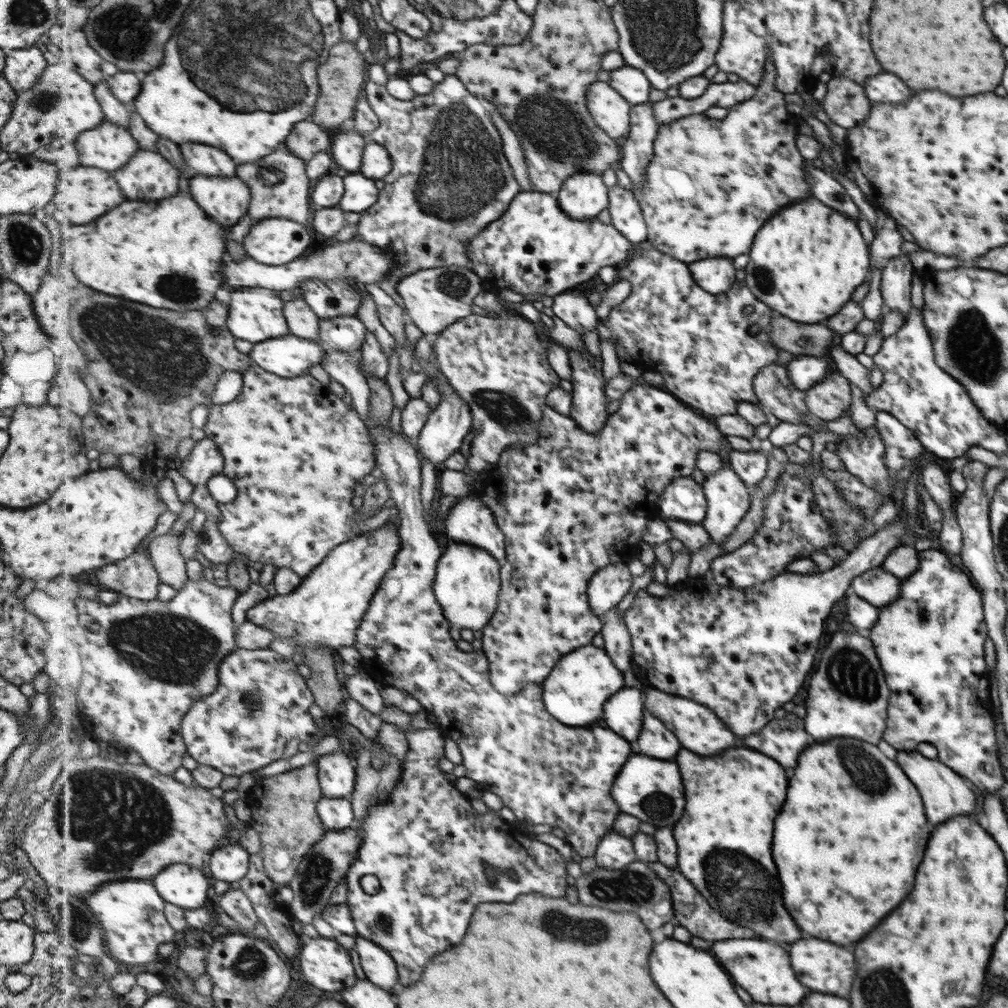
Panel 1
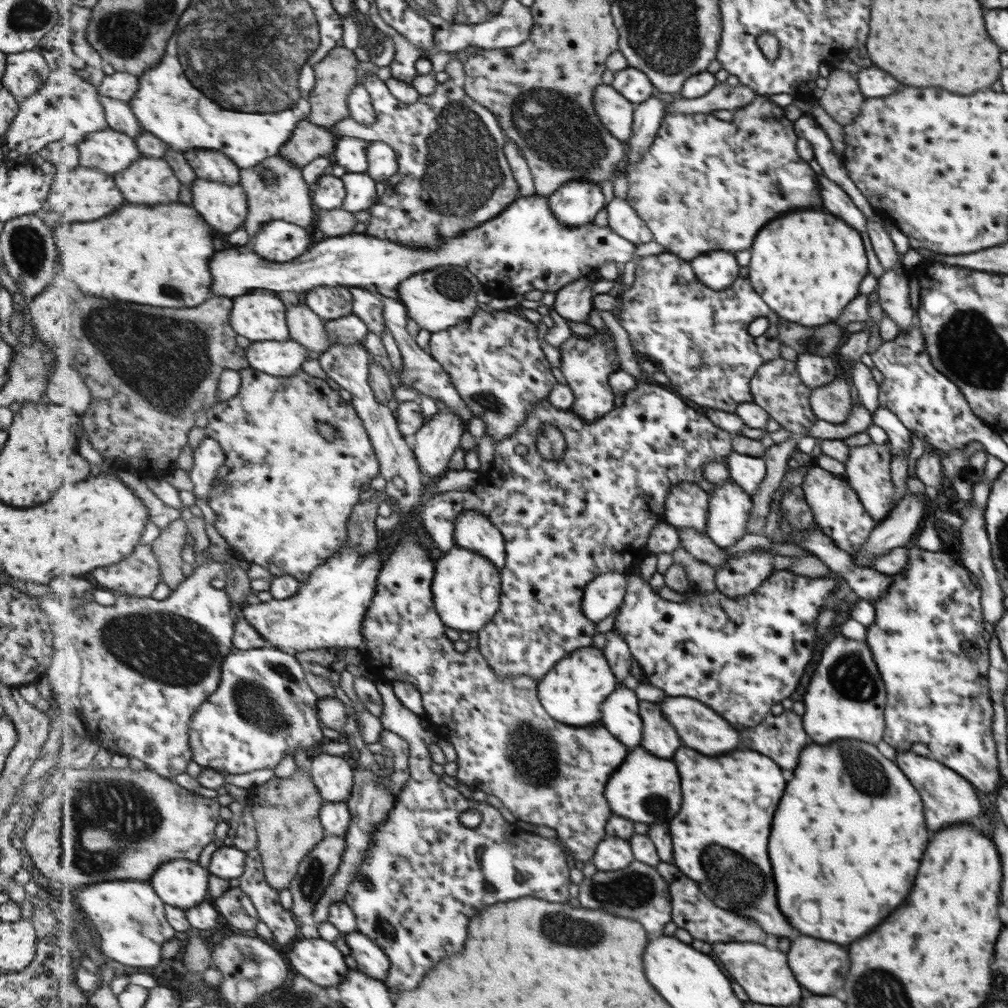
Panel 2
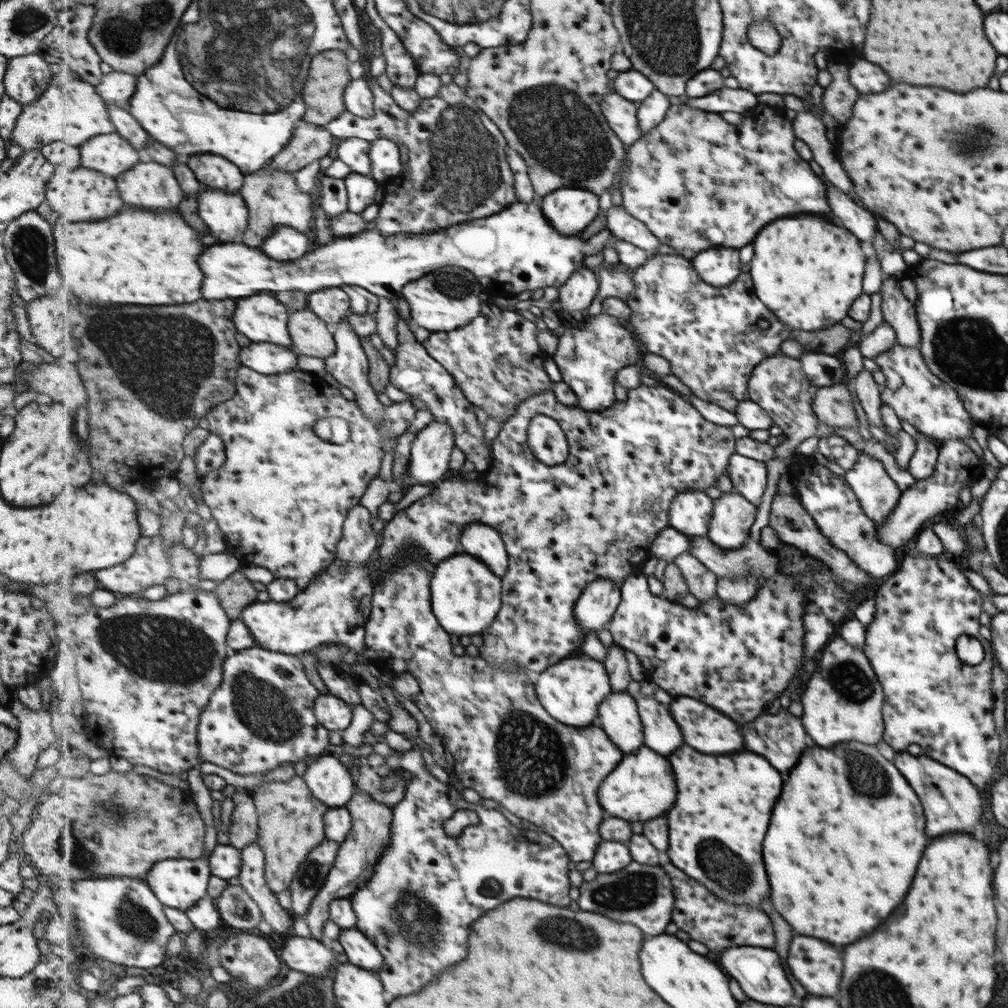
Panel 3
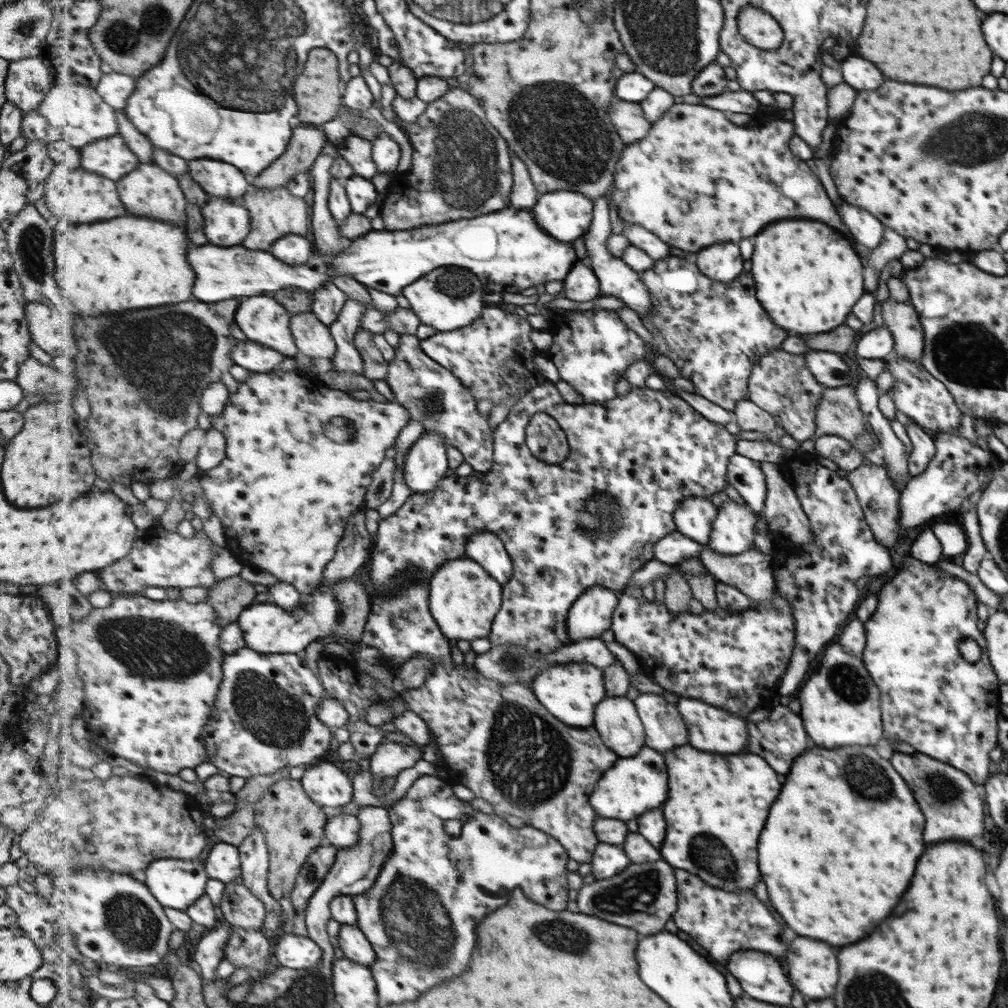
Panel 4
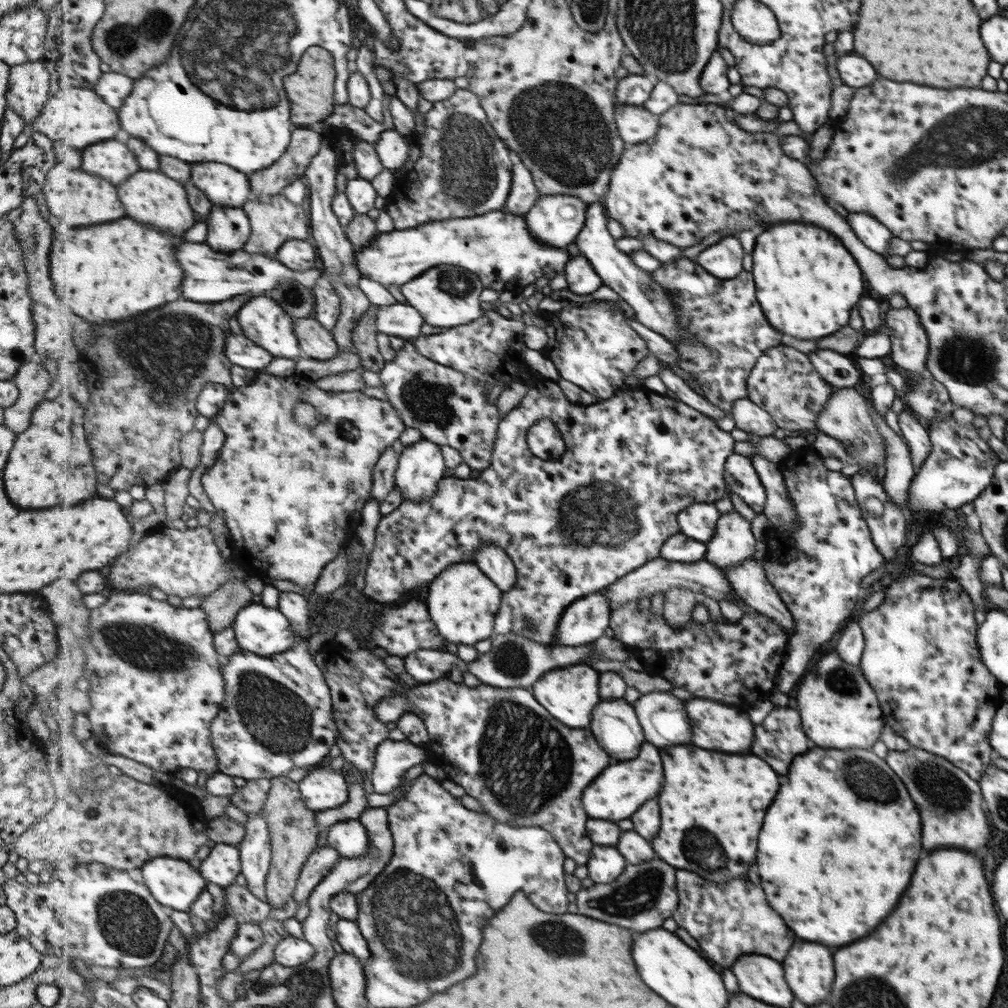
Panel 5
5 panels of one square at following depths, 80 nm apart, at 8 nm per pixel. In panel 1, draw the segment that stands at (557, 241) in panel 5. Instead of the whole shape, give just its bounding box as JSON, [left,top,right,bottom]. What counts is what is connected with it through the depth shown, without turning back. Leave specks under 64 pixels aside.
[557,173,610,220]

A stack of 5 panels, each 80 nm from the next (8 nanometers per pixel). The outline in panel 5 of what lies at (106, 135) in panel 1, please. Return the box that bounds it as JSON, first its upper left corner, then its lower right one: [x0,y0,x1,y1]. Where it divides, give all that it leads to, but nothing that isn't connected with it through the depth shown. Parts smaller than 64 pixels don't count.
[82,140,141,184]

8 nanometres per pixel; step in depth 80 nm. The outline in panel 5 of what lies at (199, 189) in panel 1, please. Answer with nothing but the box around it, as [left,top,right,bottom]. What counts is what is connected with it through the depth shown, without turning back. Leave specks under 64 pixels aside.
[206,206,252,254]

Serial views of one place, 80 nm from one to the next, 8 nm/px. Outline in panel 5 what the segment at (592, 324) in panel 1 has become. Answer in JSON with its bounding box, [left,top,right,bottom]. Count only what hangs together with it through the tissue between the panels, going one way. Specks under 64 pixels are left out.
[565,254,604,296]

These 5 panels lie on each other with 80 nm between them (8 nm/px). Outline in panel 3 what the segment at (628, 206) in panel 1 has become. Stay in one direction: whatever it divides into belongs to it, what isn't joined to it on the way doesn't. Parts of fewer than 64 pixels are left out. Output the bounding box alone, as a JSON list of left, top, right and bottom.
[607,205,661,257]

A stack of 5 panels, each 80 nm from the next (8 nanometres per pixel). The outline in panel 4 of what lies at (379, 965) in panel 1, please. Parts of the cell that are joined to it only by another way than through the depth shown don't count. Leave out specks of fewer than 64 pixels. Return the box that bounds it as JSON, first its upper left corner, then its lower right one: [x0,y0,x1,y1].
[338,924,377,968]

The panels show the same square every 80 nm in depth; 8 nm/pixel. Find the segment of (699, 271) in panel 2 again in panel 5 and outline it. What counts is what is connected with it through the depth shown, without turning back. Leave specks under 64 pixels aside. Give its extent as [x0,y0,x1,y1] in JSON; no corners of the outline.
[698,237,741,279]

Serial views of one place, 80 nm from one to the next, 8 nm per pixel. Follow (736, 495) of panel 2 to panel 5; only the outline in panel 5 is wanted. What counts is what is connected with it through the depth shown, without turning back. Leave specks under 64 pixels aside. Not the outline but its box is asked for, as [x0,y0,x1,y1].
[706,511,755,568]

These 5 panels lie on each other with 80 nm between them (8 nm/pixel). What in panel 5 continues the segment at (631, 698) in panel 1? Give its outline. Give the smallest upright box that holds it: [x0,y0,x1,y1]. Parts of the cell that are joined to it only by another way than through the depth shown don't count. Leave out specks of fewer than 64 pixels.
[589,699,646,762]

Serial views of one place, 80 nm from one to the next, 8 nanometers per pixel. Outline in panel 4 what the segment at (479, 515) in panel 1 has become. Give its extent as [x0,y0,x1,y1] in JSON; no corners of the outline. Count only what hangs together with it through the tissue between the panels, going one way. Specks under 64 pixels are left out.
[466,532,514,585]

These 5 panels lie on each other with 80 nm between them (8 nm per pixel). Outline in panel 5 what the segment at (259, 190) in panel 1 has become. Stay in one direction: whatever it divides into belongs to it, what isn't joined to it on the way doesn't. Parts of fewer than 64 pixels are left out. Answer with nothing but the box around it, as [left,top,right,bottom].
[244,192,311,260]

